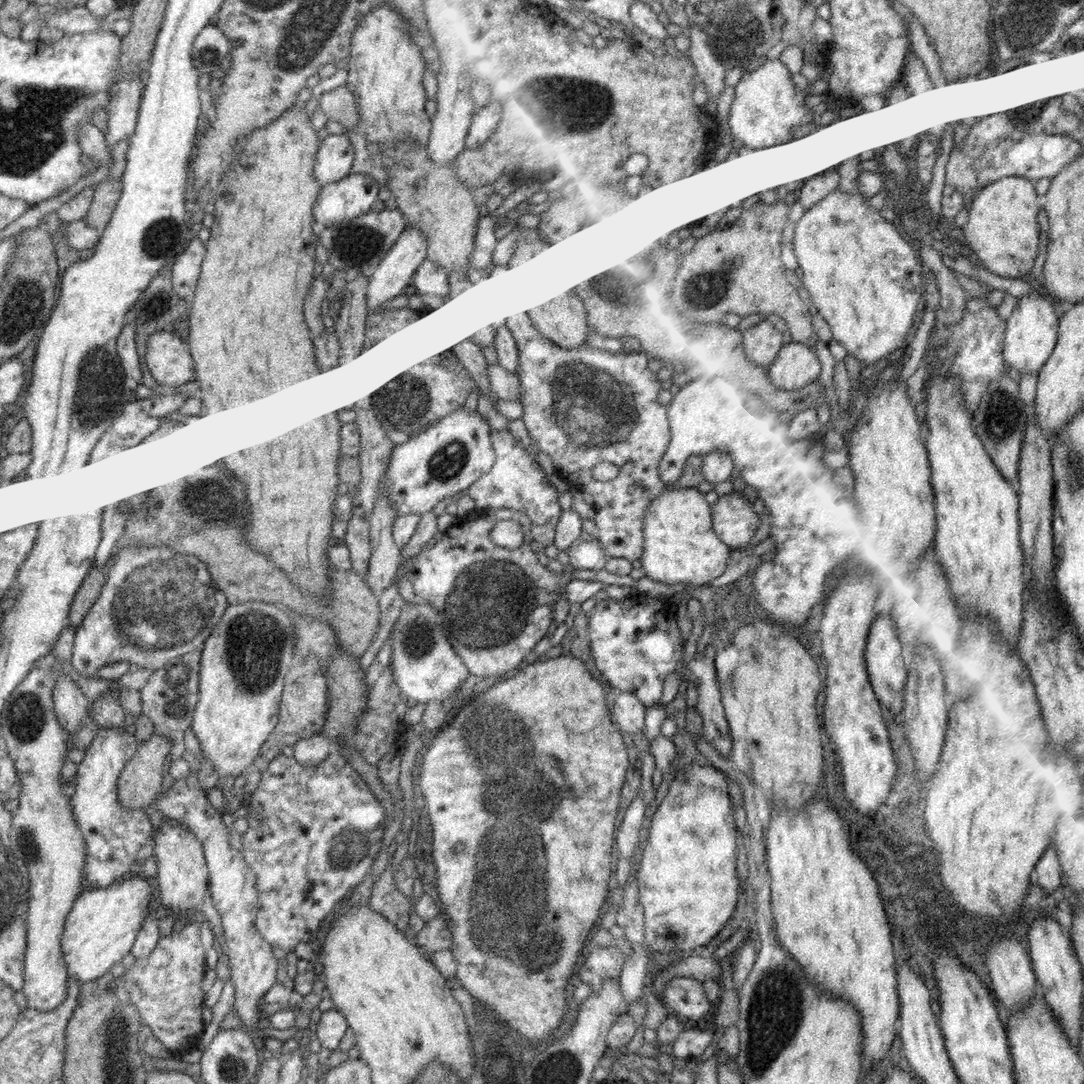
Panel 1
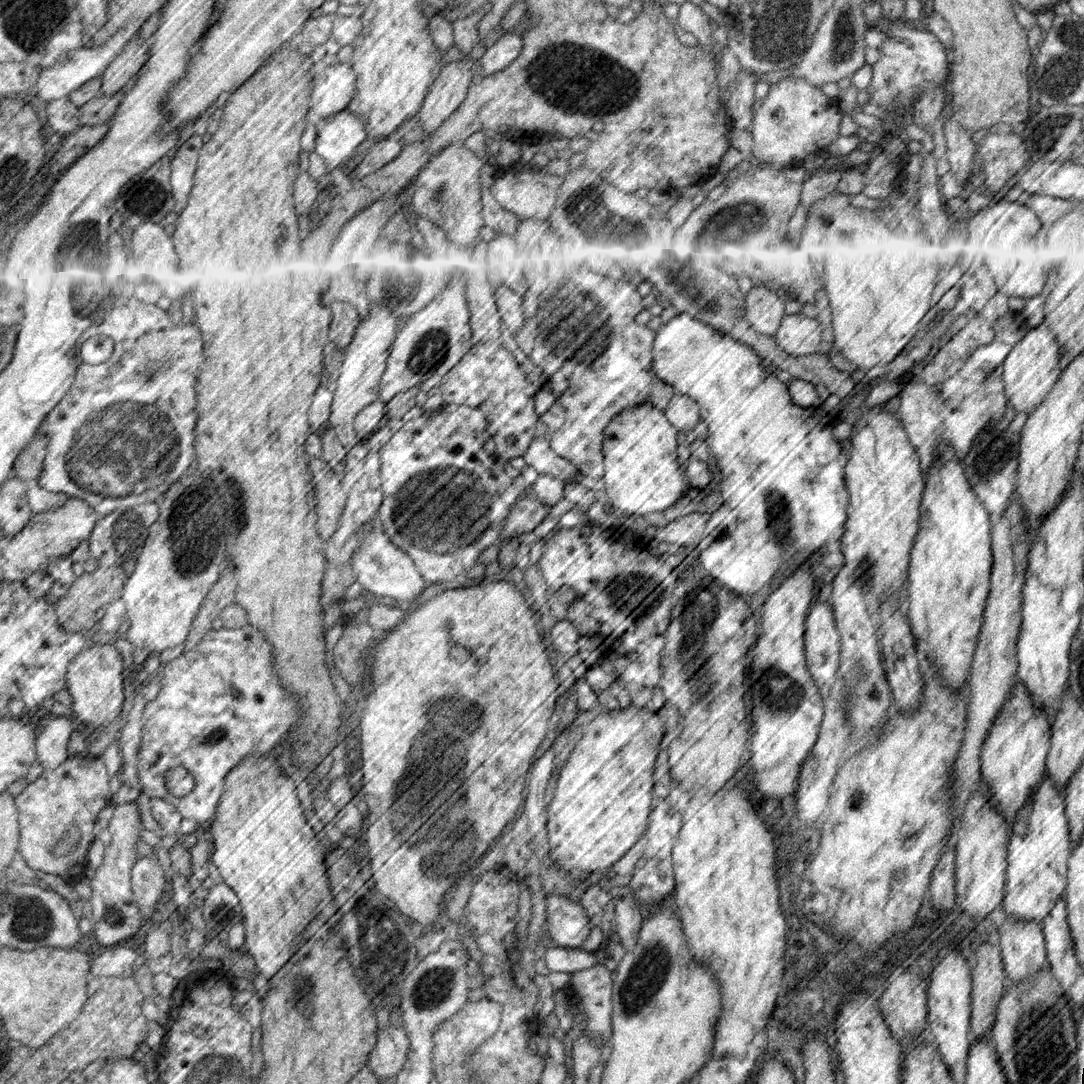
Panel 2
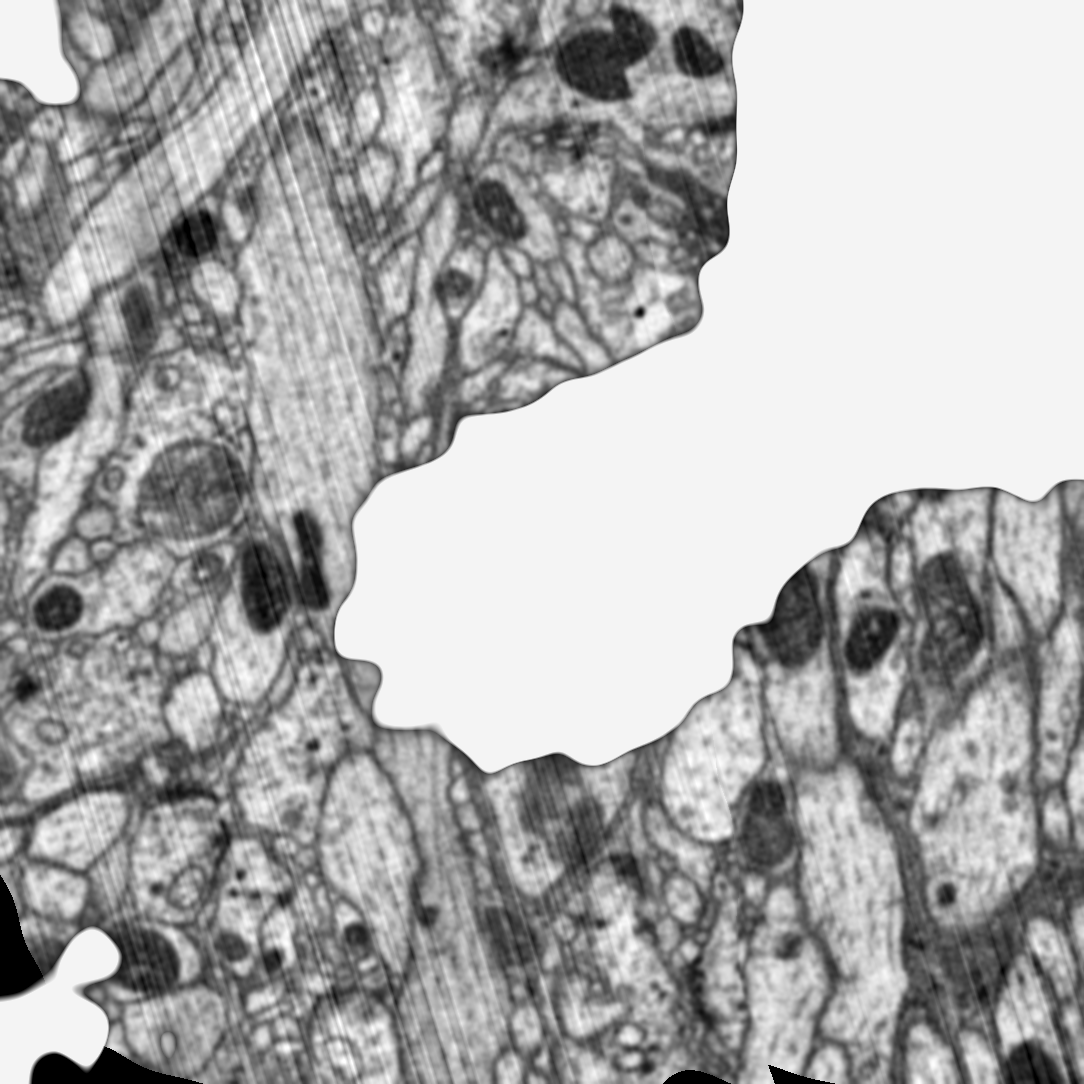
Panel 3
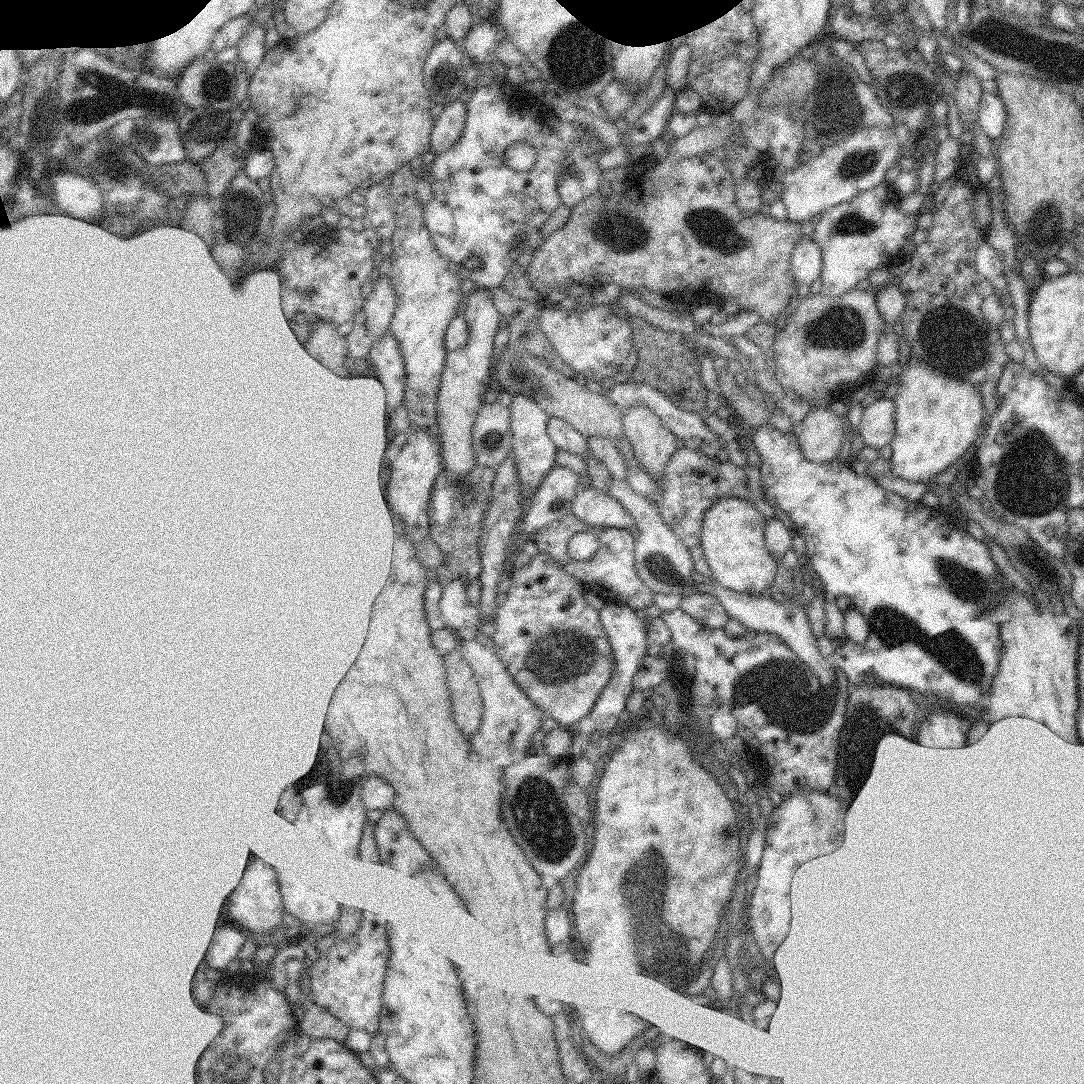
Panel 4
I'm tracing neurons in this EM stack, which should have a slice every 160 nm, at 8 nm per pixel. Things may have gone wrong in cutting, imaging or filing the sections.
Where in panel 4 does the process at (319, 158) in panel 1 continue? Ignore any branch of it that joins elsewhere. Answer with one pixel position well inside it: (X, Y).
(379, 309)

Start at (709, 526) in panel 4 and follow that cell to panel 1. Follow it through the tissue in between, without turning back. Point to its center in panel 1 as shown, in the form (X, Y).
(680, 549)

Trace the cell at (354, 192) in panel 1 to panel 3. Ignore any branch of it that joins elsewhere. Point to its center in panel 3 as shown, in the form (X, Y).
(375, 172)

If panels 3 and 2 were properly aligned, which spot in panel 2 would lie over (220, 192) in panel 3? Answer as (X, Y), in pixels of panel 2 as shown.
(173, 155)

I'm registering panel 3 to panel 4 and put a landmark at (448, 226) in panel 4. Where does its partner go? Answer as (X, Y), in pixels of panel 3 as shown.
(437, 54)

